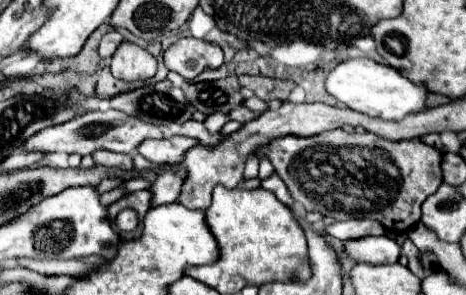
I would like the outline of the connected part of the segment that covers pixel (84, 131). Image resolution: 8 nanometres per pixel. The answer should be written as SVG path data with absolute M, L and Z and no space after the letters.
M115 109L109 111L93 111L93 113L85 113L81 117L75 117L67 123L55 125L55 127L47 127L39 133L35 133L33 137L29 137L23 147L27 151L39 151L39 153L55 153L55 151L63 151L63 153L77 153L77 155L91 155L95 149L109 149L109 151L117 151L117 153L131 153L139 147L139 143L143 143L145 139L167 139L173 135L187 135L187 137L195 137L199 143L203 145L215 145L217 141L221 141L221 135L209 135L207 129L203 127L203 123L199 121L185 121L185 123L171 123L171 125L147 125L143 121L135 121L135 117L127 117L125 113L119 113Z

